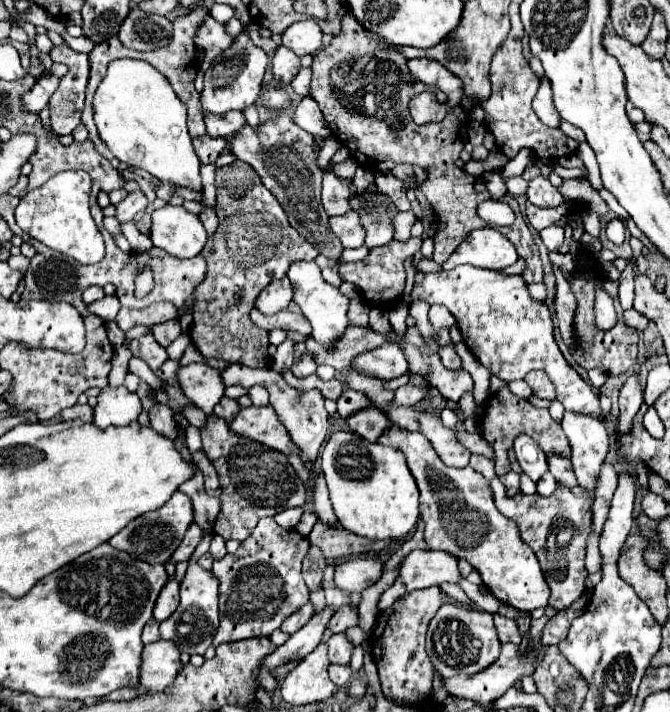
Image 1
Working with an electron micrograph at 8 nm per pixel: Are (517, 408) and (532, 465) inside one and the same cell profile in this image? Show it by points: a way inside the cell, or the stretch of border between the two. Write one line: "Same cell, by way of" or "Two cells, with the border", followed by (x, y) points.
Two cells, with the border (513, 450), (515, 439), (519, 435), (528, 435), (538, 441), (540, 448), (543, 450), (543, 453), (546, 453), (547, 455)

